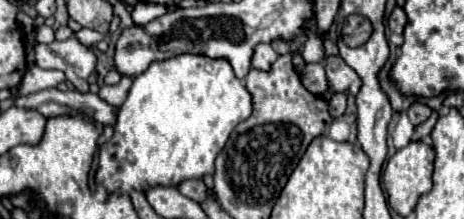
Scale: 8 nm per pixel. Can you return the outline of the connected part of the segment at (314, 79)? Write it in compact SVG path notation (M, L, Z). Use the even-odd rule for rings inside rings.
M313 63L313 65L305 65L303 69L303 85L315 93L315 95L325 95L329 91L329 83L325 77L325 67L321 63Z

